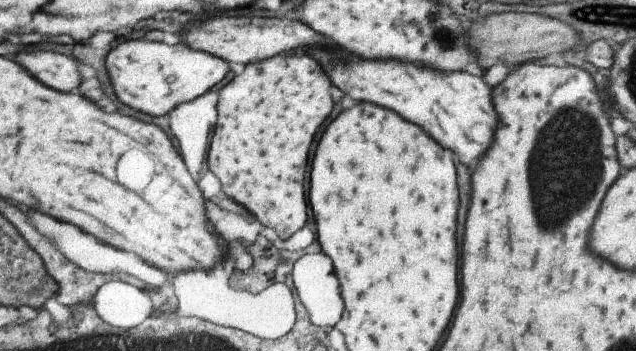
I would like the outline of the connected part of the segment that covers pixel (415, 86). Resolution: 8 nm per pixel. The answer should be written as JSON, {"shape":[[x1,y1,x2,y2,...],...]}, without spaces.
{"shape":[[321,46,299,49,310,58,319,62,327,80,337,86,343,94,353,100,367,100,371,104,389,108,397,112,401,118,417,124,423,132,427,132,435,142,455,152,457,160,463,164,475,164,477,156,485,152,491,142,495,128,495,112,493,112,493,87,483,82,482,77,467,72,449,72,429,70,427,66,409,66,409,62,373,62,363,60,347,50,335,50,335,54,325,52]]}

